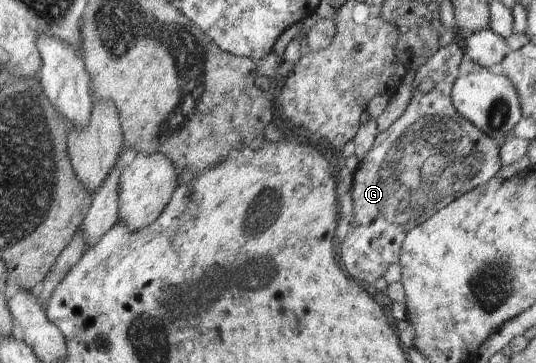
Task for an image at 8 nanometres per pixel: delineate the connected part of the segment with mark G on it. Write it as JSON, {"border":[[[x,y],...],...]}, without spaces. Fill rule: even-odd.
{"border":[[[453,42],[434,52],[434,55],[417,69],[411,77],[414,91],[406,111],[388,129],[376,135],[372,149],[358,162],[352,173],[352,217],[348,223],[346,237],[340,242],[338,259],[342,268],[354,279],[362,279],[374,285],[376,279],[383,277],[392,263],[399,263],[401,246],[408,231],[446,207],[446,204],[484,185],[502,169],[501,147],[496,139],[480,131],[452,105],[451,91],[454,81],[461,75],[459,67],[464,54],[460,46]],[[426,79],[432,81],[434,89],[430,93],[421,93],[417,87]]]}

